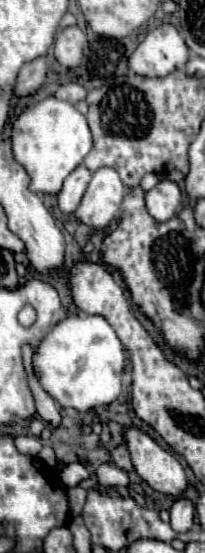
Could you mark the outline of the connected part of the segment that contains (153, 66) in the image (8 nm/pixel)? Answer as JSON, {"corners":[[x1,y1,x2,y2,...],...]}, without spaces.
{"corners":[[164,23,148,31,144,41,128,57,128,67,136,75,166,77,174,69,184,67,188,57,188,45,180,37,178,29,170,23]]}

